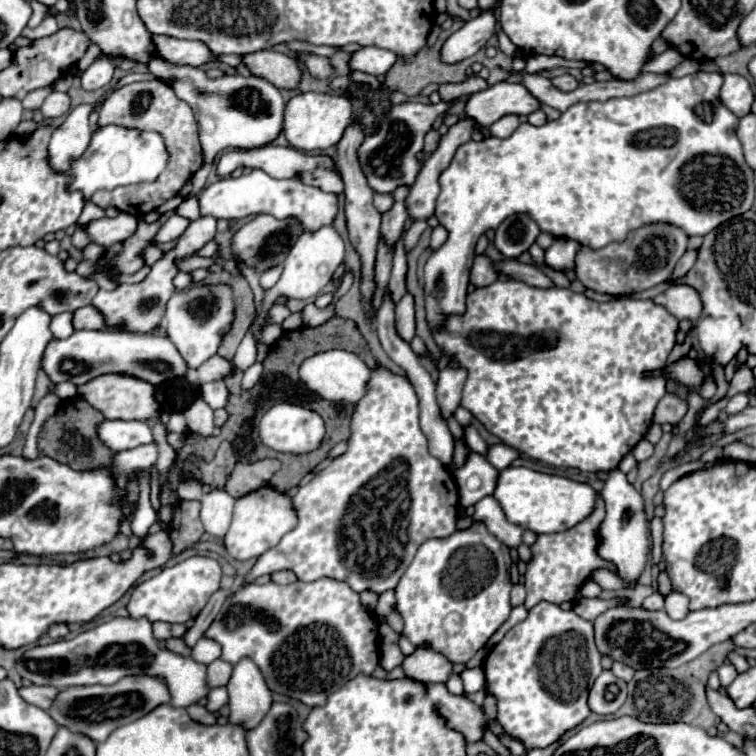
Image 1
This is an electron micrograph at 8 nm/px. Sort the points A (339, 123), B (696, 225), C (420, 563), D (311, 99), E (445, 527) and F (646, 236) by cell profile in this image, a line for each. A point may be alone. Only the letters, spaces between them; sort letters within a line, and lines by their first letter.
A D
B
C
E
F

